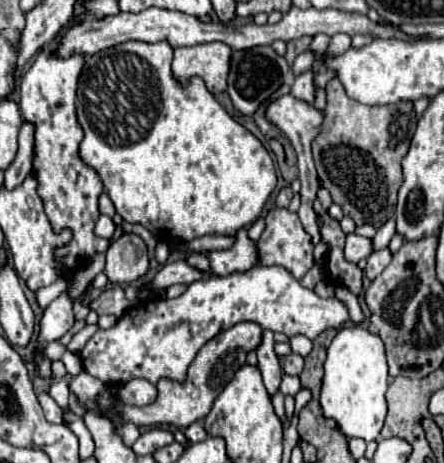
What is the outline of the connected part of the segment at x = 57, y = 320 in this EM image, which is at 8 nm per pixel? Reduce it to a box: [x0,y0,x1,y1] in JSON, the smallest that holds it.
[37,291,75,358]

